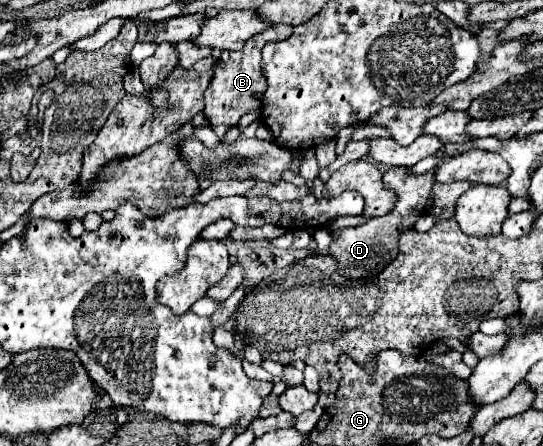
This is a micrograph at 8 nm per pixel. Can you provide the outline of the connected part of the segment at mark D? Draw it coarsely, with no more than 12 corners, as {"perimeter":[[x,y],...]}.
{"perimeter":[[389,168],[397,204],[381,218],[335,232],[345,278],[373,278],[399,252],[401,232],[427,210],[435,174]]}

